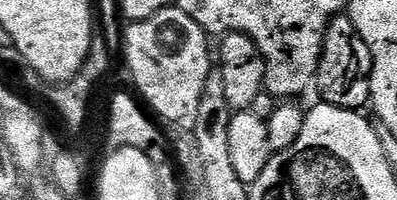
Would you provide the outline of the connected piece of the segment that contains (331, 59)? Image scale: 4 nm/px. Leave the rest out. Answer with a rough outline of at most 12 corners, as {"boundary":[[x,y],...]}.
{"boundary":[[347,16],[325,33],[320,101],[368,107],[373,57]]}

